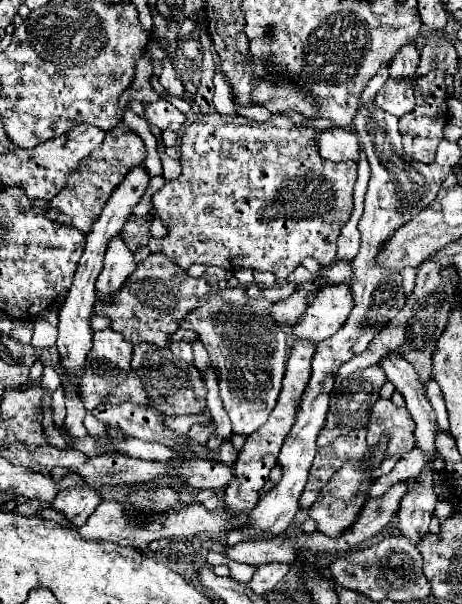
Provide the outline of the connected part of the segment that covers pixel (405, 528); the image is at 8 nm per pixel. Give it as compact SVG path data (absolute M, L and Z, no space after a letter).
M423 469L415 479L411 493L403 497L397 513L397 527L413 545L417 545L419 537L423 537L423 533L429 531L435 505L437 495L433 491L433 471Z

